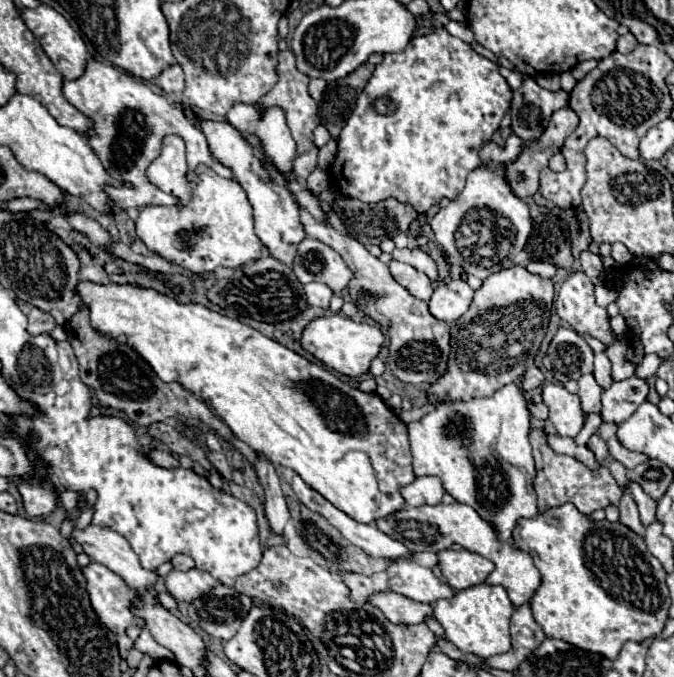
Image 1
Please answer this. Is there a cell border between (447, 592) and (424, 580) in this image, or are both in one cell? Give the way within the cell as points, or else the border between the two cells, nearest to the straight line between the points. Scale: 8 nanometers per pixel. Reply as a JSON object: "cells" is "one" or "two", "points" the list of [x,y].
{"cells":"one","points":[[434,589]]}

